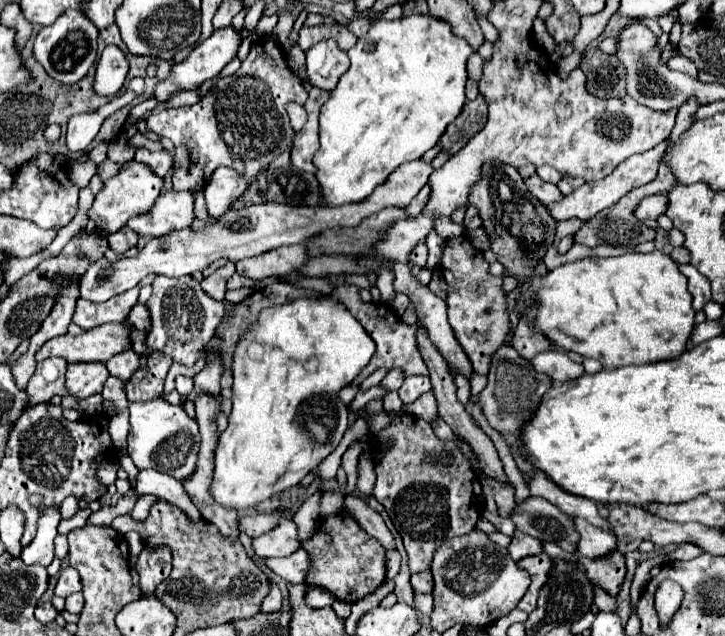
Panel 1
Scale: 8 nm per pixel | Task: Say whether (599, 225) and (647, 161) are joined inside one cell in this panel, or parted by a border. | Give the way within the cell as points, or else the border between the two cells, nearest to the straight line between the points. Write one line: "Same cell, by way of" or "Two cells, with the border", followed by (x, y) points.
Two cells, with the border (584, 222), (596, 216), (598, 212), (617, 204), (634, 188), (639, 188), (644, 186), (644, 184), (653, 182), (658, 175), (659, 165), (663, 161)

